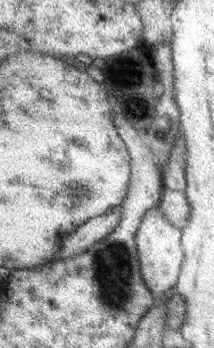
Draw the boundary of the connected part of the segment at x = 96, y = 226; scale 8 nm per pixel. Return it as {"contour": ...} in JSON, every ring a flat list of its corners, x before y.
{"contour":[[121,203,111,207,100,217,92,217,90,220,84,221,72,232,72,235,67,235,61,241,60,251,55,255,54,260,74,257,112,233,120,222,120,212]]}

